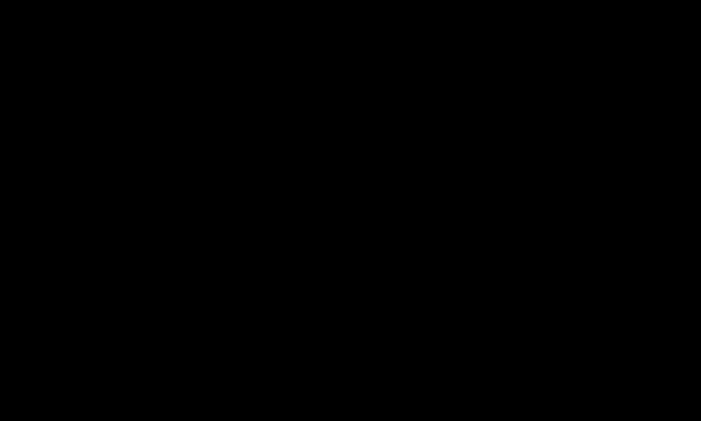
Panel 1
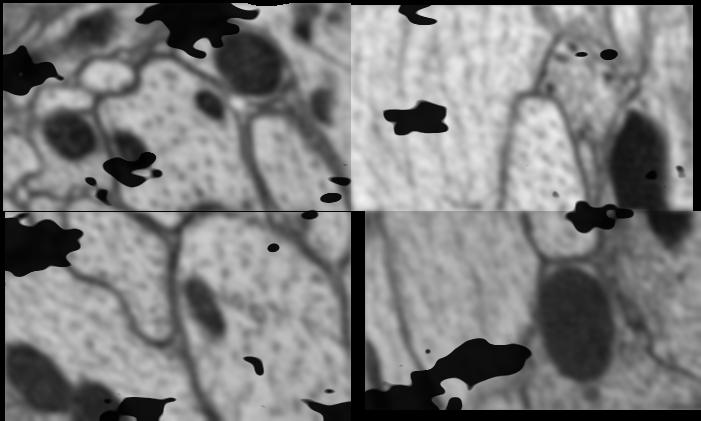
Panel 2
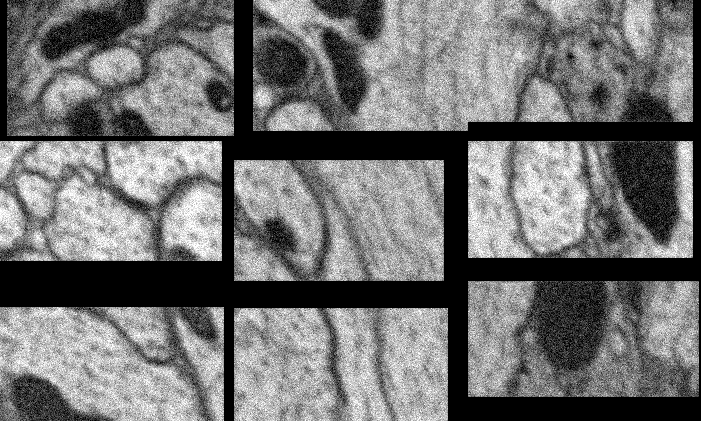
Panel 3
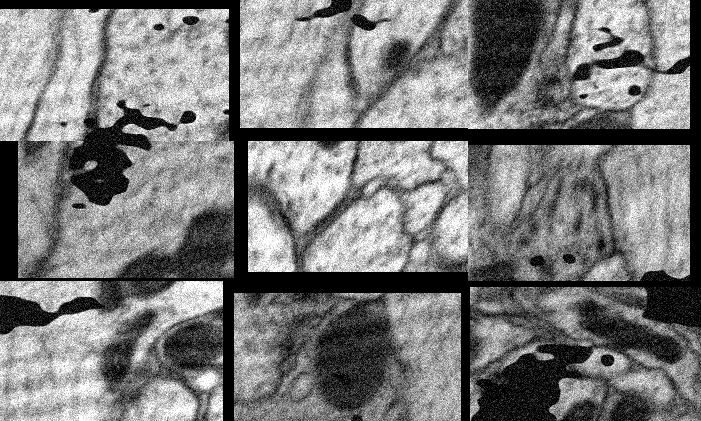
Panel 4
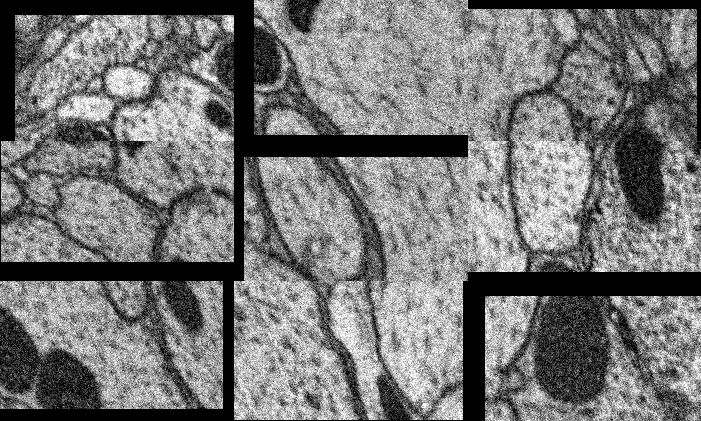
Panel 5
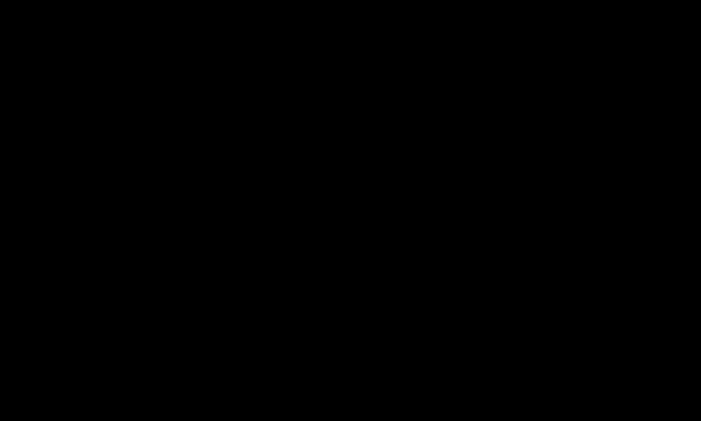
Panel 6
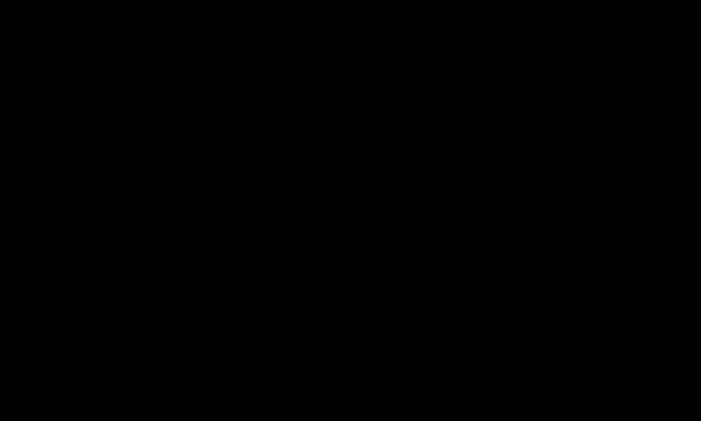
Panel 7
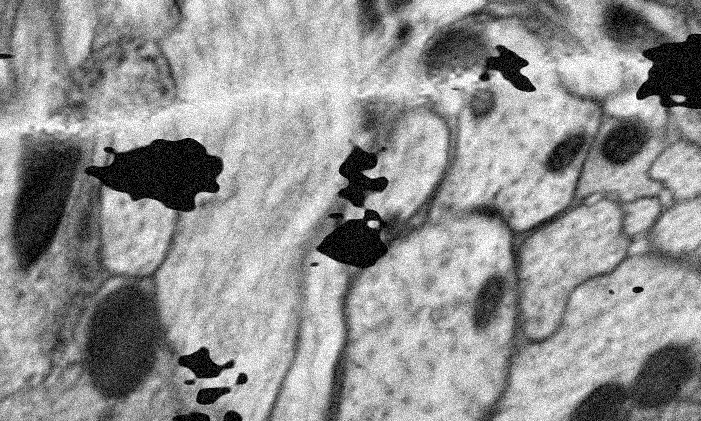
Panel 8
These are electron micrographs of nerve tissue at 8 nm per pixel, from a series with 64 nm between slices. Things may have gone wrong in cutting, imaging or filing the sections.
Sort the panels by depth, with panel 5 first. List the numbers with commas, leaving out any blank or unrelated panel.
5, 2, 8, 4, 3

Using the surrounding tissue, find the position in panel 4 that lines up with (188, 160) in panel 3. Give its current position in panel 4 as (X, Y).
(264, 161)

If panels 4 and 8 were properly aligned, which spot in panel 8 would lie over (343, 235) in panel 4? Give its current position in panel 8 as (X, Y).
(561, 232)

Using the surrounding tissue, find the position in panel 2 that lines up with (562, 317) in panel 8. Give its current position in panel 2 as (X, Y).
(134, 320)

